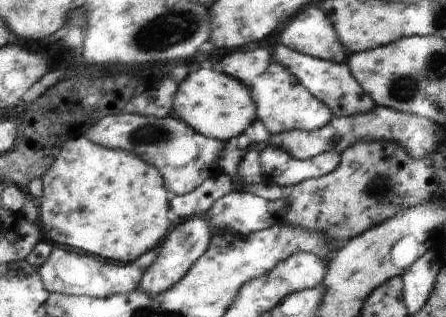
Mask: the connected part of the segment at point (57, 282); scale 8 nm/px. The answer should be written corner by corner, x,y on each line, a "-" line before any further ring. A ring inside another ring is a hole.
53,245
53,251
49,254
47,261
35,268
37,275
51,293
103,299
115,293
131,293
133,289
138,289
143,279
141,273
147,271
153,261
156,261
159,251
161,251
161,245
157,245
157,249
144,253
145,257
141,257
141,261
133,261
133,265
113,265
113,261
105,261
93,255

